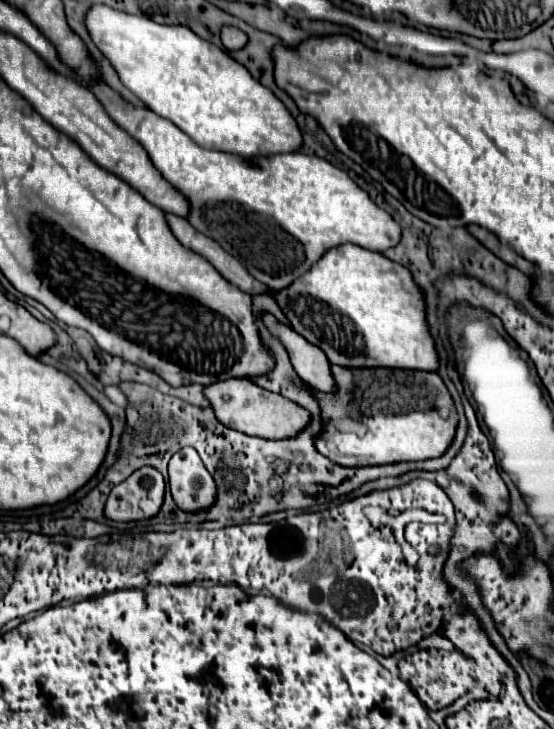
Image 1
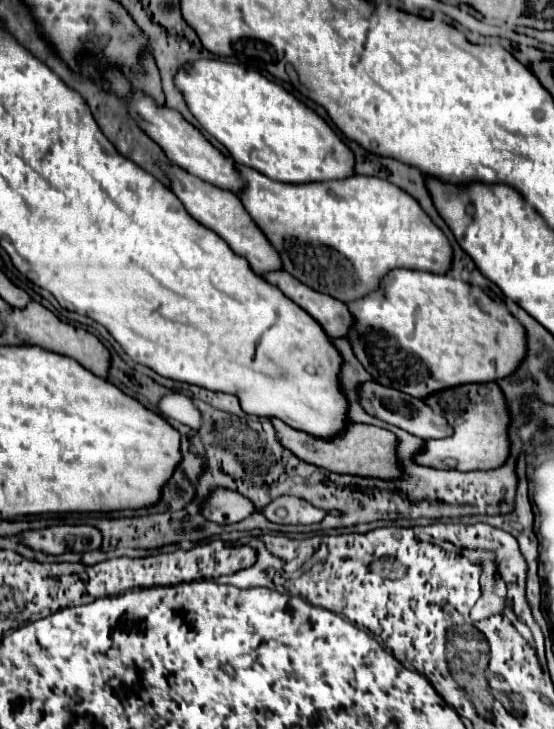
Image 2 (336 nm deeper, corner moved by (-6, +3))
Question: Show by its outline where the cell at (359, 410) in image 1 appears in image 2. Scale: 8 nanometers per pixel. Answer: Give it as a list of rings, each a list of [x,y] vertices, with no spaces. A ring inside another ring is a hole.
[[[464,384],[442,390],[426,398],[426,404],[440,408],[454,428],[454,436],[444,440],[428,440],[424,452],[416,454],[416,462],[442,470],[494,470],[510,456],[510,410],[498,384]]]

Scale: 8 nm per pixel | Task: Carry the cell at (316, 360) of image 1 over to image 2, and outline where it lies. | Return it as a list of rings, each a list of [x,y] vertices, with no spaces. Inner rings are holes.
[[[366,382],[360,390],[360,398],[362,398],[362,406],[366,408],[366,412],[370,412],[372,416],[376,418],[382,418],[386,420],[388,424],[394,424],[418,438],[446,438],[446,436],[452,436],[452,426],[448,424],[448,420],[436,412],[432,412],[432,408],[428,404],[424,404],[424,400],[418,400],[410,394],[404,394],[400,390],[394,390],[394,388],[386,388],[386,386],[380,386],[376,382]]]

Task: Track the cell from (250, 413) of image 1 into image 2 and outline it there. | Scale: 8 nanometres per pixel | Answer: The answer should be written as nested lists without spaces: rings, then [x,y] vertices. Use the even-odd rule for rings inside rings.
[[[274,418],[272,424],[276,426],[280,442],[288,450],[292,450],[296,456],[306,460],[308,464],[326,468],[336,474],[350,474],[350,476],[362,476],[362,478],[372,476],[372,478],[380,478],[380,480],[398,480],[404,476],[404,468],[396,454],[398,438],[384,428],[366,426],[366,424],[348,424],[348,428],[342,436],[338,436],[334,440],[318,440],[306,432],[290,428],[282,420]]]

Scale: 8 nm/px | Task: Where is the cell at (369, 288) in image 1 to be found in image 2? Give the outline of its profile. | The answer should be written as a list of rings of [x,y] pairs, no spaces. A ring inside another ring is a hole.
[[[392,270],[376,292],[348,302],[348,308],[356,320],[350,328],[348,340],[362,366],[382,386],[402,390],[416,398],[426,398],[432,392],[452,386],[502,380],[514,374],[528,354],[526,328],[510,314],[510,310],[502,302],[492,300],[482,288],[474,288],[450,276],[418,270]]]

